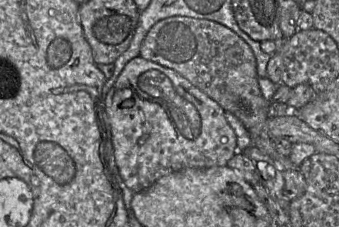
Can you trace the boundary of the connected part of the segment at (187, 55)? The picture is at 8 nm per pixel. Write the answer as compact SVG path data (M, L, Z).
M187 16L168 17L151 27L141 44L139 56L176 71L217 102L224 111L234 114L248 130L253 145L269 156L282 172L298 169L289 157L281 155L275 148L267 128L270 101L263 97L258 84L256 58L250 46L231 29L207 19Z

